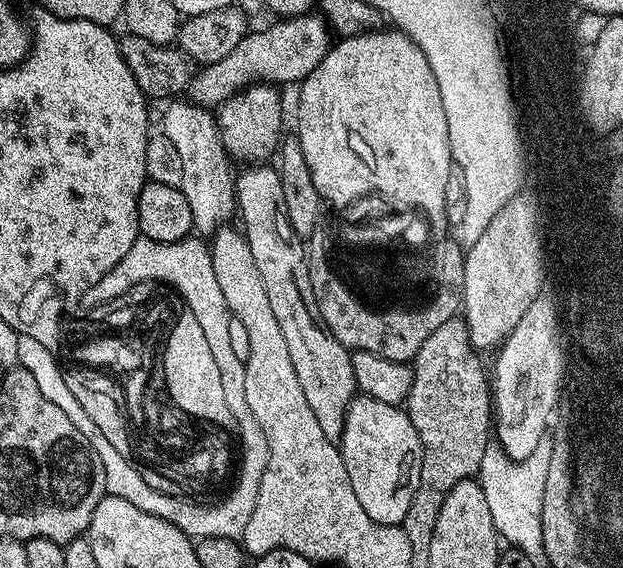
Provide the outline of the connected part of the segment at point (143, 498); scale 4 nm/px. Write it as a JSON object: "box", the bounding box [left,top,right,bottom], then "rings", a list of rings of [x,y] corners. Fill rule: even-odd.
{"box":[17,236,267,540],"rings":[[[141,236],[133,244],[133,248],[125,252],[117,268],[101,276],[101,280],[97,280],[93,288],[83,293],[82,305],[87,306],[88,311],[106,307],[114,298],[127,294],[142,282],[166,282],[174,289],[185,303],[186,309],[197,318],[204,329],[205,341],[213,354],[218,371],[221,372],[222,390],[225,391],[230,411],[237,418],[237,438],[241,443],[241,465],[237,470],[235,485],[222,500],[214,504],[196,504],[192,499],[178,498],[172,494],[157,492],[157,488],[149,488],[149,484],[141,480],[141,472],[137,472],[137,468],[133,468],[131,462],[125,460],[125,456],[121,456],[121,452],[117,452],[113,444],[109,444],[109,436],[101,432],[98,424],[91,419],[86,406],[77,401],[73,392],[69,392],[69,384],[63,378],[64,367],[51,355],[54,354],[52,347],[32,338],[20,337],[17,344],[18,365],[28,370],[33,380],[37,380],[37,388],[41,388],[45,400],[57,404],[57,408],[61,408],[61,412],[65,412],[65,416],[69,416],[69,420],[73,420],[73,424],[77,424],[79,431],[89,440],[105,468],[107,494],[117,496],[121,500],[129,500],[129,504],[137,504],[141,512],[149,512],[153,516],[169,520],[192,540],[209,536],[242,539],[245,524],[249,524],[249,516],[253,516],[253,504],[257,500],[257,488],[261,484],[261,472],[265,472],[267,441],[265,432],[261,432],[253,412],[249,412],[249,404],[245,404],[244,362],[236,357],[232,345],[229,344],[229,322],[232,317],[227,313],[225,296],[221,296],[217,276],[213,276],[213,262],[208,243],[199,236],[188,236],[179,242],[158,242]]]}

